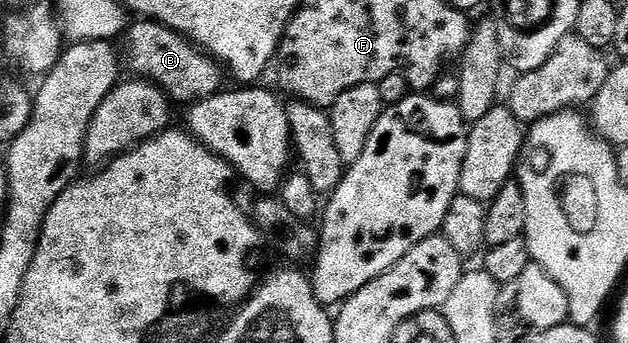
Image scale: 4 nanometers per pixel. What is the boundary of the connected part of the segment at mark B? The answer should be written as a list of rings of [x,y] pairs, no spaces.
[[[138,20],[127,25],[124,31],[126,43],[120,46],[124,62],[130,65],[130,74],[145,78],[165,92],[171,103],[203,102],[223,89],[224,71],[209,54],[195,46],[190,39],[175,30],[169,30],[160,22]]]

